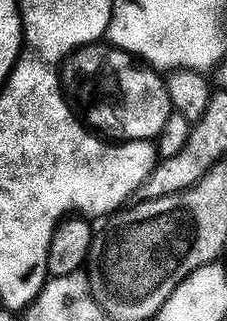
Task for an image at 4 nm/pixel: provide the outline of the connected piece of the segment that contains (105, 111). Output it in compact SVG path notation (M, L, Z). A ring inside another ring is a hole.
M110 44L87 46L73 55L64 70L64 86L71 95L78 94L77 109L85 125L118 144L154 142L162 135L174 113L166 78L136 60L127 50L119 50Z

